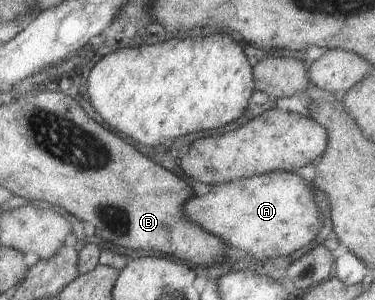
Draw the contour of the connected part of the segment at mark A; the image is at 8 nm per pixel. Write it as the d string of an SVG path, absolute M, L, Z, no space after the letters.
M269 172L250 178L215 184L204 196L191 197L185 205L186 216L203 229L219 236L230 246L251 255L255 262L288 256L313 241L323 229L323 221L309 182L294 172Z

